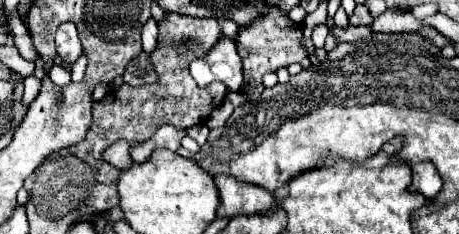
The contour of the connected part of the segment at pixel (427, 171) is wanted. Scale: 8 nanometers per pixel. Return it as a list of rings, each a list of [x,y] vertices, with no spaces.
[[[424,160],[412,166],[412,186],[410,188],[412,192],[420,192],[426,198],[434,198],[440,192],[442,180],[430,160]]]

